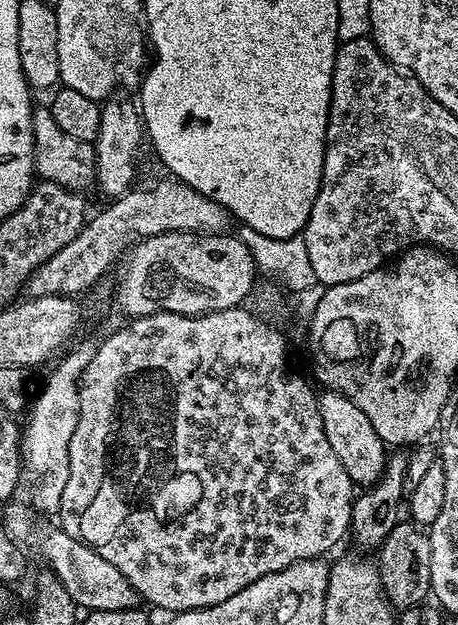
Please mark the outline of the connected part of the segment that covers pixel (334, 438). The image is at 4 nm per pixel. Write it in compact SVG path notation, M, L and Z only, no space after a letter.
M323 390L317 396L317 401L320 421L324 425L324 437L328 437L328 445L332 445L336 457L340 457L344 473L348 473L348 477L359 488L371 486L382 476L382 471L386 468L387 444L383 443L380 433L372 429L372 421L364 417L364 412L339 391Z

